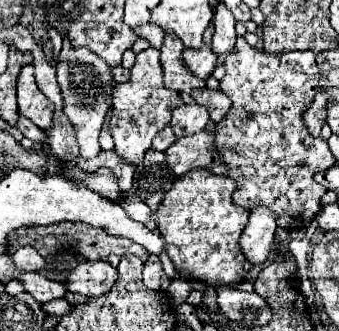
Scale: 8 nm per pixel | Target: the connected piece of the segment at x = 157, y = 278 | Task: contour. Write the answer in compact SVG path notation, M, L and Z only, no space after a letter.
M149 255L149 259L145 261L145 267L143 267L143 283L149 289L153 289L153 291L167 291L167 287L169 287L171 281L165 275L159 257Z

